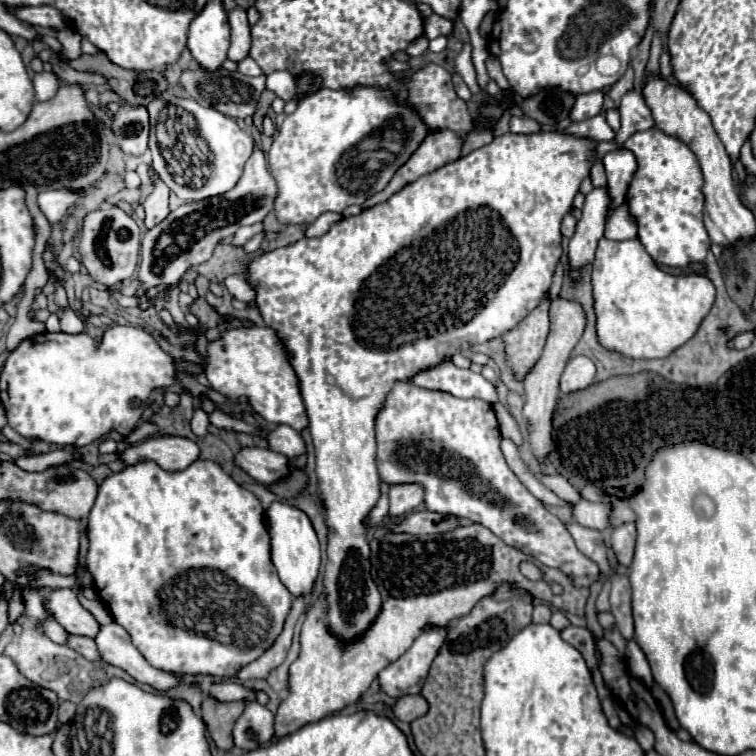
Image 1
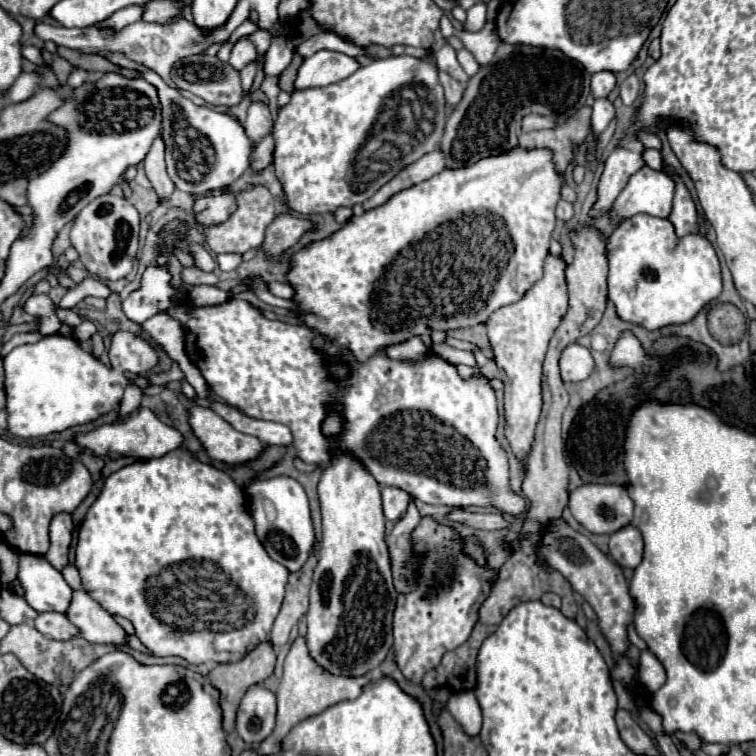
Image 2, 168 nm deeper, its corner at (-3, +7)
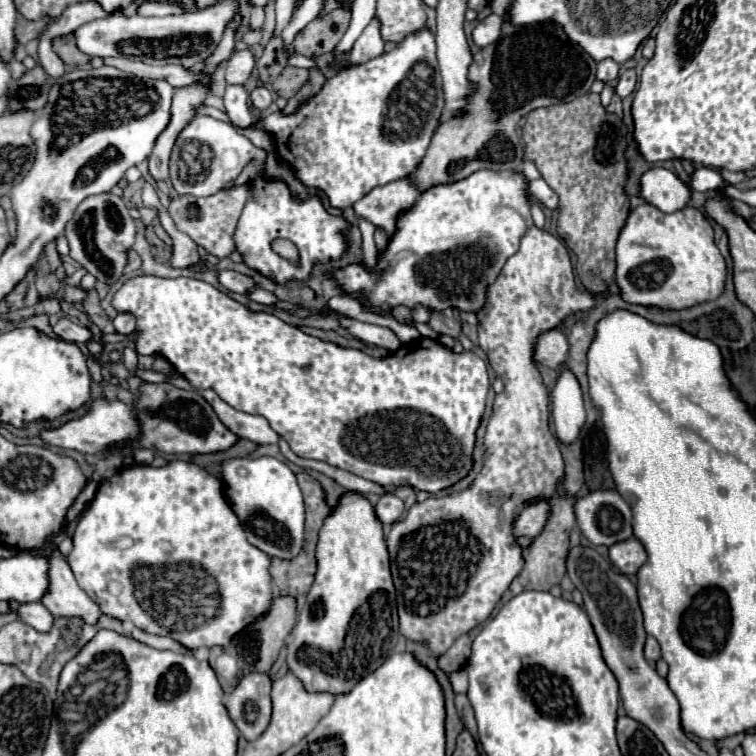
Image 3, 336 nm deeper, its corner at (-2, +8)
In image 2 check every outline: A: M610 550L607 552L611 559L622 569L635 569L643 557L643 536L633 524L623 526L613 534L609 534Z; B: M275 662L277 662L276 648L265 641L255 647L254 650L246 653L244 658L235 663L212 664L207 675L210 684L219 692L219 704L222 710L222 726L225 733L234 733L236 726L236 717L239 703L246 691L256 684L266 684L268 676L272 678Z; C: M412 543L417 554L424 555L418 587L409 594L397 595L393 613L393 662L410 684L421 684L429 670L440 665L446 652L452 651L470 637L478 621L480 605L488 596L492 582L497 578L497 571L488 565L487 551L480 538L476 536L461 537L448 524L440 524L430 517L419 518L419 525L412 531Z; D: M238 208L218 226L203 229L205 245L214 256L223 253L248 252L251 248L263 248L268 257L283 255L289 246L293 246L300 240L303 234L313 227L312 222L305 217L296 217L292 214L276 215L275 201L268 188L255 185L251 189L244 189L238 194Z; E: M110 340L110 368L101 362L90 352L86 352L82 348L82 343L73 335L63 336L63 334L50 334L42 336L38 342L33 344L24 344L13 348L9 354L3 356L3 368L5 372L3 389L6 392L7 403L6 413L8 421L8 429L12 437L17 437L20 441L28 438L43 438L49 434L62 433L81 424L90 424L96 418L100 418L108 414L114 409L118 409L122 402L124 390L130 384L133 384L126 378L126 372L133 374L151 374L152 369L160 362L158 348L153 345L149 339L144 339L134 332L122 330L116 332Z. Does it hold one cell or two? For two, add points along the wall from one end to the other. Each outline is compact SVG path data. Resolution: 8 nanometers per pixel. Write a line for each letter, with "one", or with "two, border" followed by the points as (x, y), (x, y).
A: one
B: one
C: two, border (461, 537), (461, 551), (471, 557), (478, 565), (486, 567)
D: two, border (277, 217), (265, 228), (262, 247)
E: one

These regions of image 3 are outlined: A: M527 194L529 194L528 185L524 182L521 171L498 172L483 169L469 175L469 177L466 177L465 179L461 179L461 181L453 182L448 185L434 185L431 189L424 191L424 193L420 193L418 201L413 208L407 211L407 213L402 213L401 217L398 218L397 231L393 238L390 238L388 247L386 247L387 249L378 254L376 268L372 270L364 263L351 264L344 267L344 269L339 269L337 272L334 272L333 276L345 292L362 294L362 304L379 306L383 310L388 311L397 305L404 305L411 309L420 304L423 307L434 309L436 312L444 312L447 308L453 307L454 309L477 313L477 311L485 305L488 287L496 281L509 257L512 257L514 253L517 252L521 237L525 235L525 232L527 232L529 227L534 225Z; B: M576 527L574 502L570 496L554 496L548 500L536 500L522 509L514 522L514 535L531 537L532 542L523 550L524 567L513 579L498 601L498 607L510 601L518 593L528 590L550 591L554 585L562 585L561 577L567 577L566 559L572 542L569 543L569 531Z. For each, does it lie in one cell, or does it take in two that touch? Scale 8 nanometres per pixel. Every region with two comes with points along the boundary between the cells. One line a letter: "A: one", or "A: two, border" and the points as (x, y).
A: one
B: two, border (548, 500), (551, 514), (540, 533), (532, 540)

